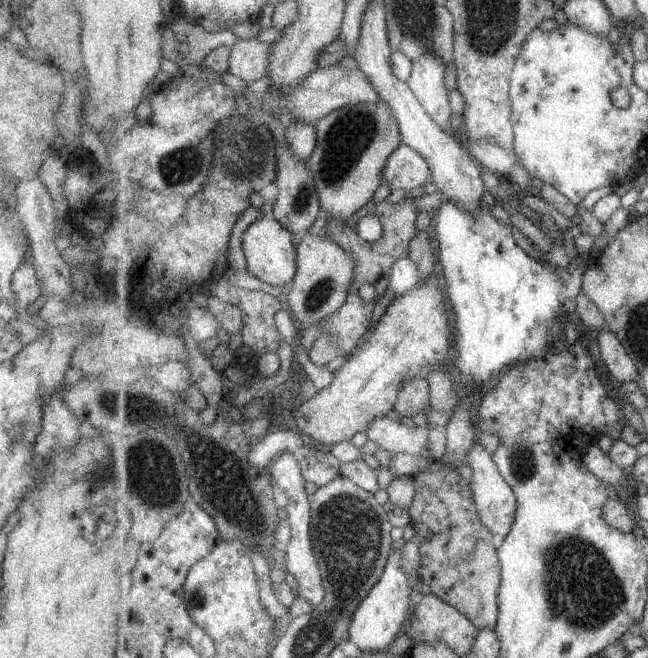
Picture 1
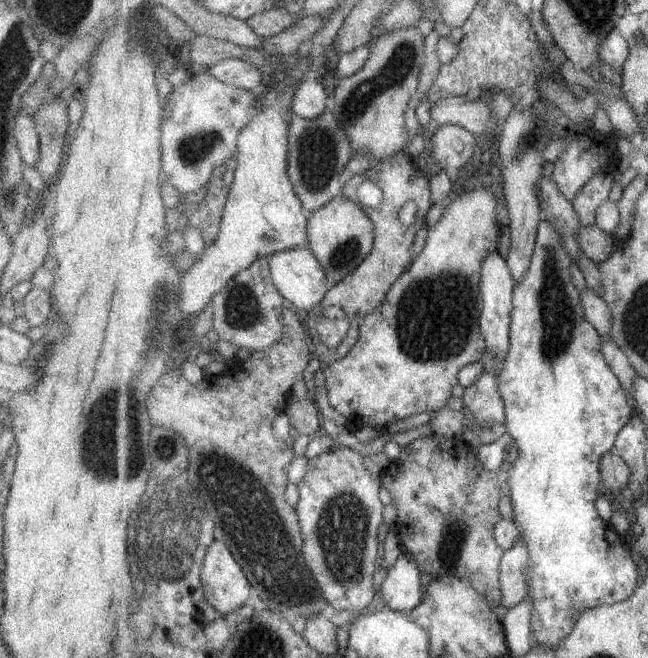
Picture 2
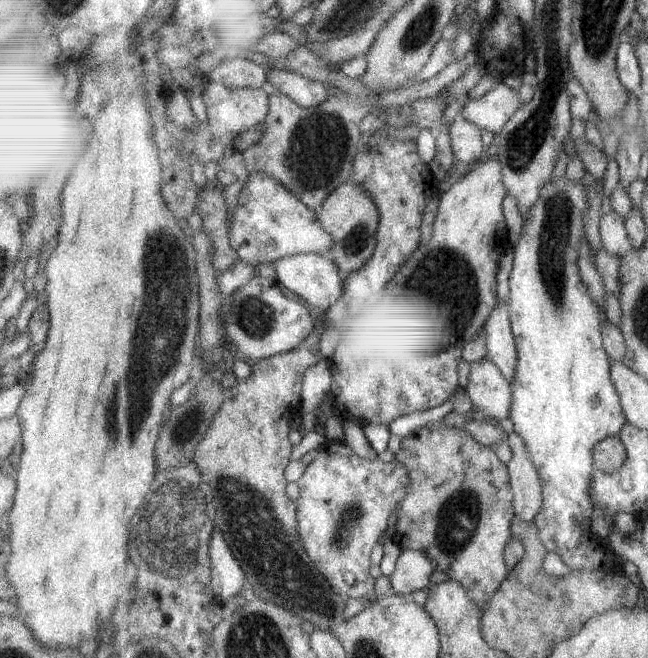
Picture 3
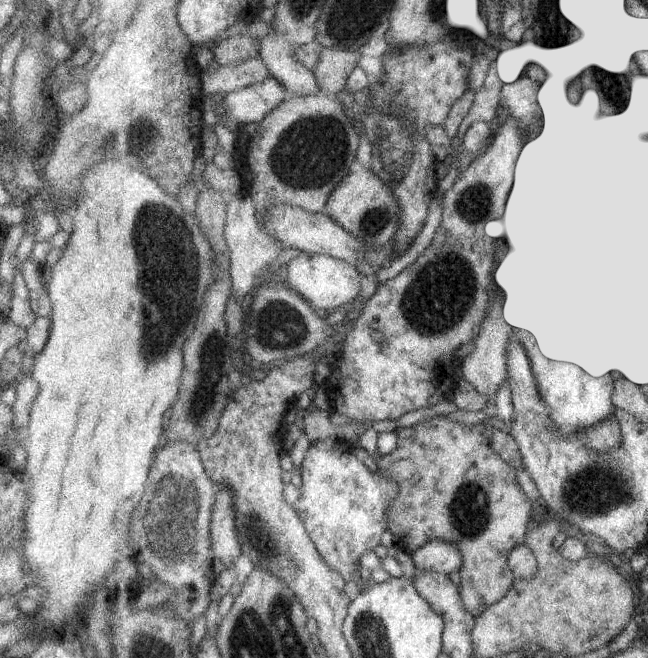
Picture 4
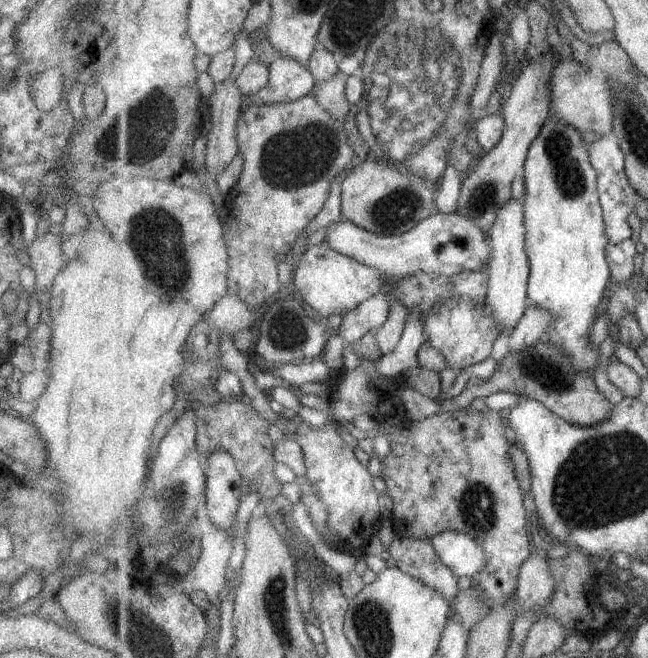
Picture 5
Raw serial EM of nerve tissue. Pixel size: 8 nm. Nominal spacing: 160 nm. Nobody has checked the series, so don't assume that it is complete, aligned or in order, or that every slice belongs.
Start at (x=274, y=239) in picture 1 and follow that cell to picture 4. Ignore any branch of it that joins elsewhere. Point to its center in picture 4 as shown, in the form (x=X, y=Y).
(x=329, y=283)

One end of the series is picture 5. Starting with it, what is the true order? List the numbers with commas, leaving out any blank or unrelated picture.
5, 4, 3, 2, 1

